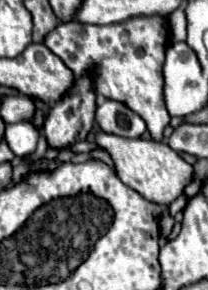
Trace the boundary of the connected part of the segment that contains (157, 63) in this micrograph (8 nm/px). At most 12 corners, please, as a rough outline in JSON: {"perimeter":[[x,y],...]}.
{"perimeter":[[67,22],[45,46],[163,140],[169,26]]}

